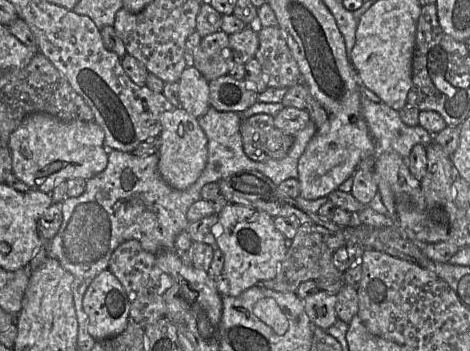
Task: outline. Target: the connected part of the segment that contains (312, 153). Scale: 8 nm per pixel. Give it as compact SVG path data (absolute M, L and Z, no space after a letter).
M329 114L328 121L318 128L315 135L308 143L298 162L298 181L300 195L308 200L326 197L331 192L338 190L339 186L352 177L359 163L366 158L375 158L376 142L371 136L368 125L363 117L348 117L342 114Z

